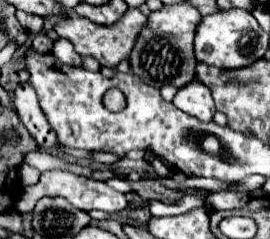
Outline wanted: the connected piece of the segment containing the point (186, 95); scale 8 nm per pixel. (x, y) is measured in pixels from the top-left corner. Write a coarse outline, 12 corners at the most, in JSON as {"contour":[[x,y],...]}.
{"contour":[[197,77],[173,105],[201,121],[215,113],[211,91]]}

